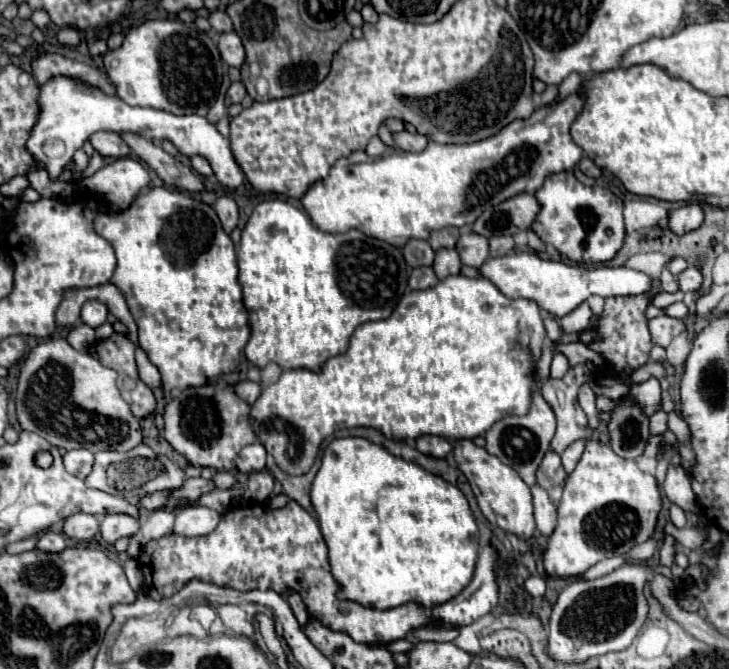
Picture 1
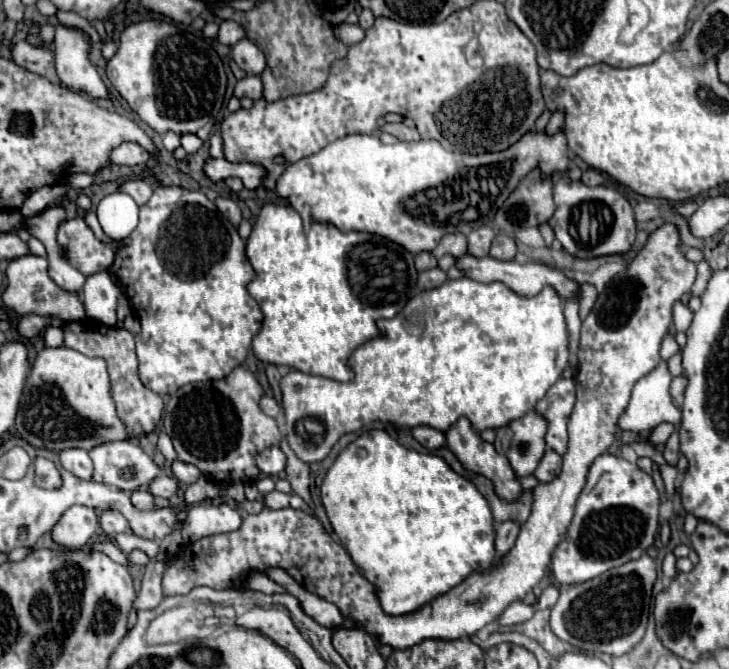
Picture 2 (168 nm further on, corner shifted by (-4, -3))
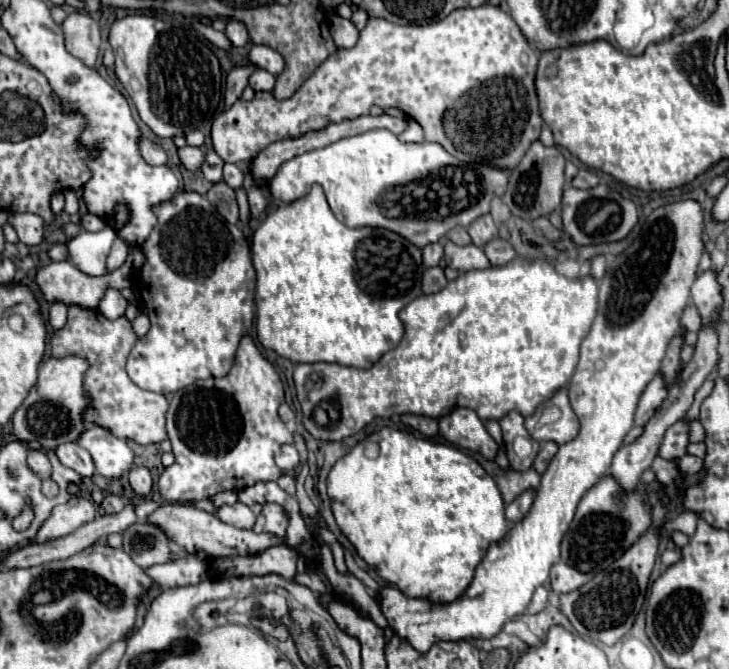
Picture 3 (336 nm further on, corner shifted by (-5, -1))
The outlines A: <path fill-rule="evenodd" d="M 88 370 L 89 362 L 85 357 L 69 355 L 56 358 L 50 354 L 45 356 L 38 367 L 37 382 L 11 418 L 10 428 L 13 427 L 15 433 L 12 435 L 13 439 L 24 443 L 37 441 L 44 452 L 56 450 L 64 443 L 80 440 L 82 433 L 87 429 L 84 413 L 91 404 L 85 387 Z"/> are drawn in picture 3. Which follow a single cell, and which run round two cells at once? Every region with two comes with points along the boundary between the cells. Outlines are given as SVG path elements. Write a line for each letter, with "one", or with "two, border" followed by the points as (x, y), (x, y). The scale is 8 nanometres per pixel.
A: one

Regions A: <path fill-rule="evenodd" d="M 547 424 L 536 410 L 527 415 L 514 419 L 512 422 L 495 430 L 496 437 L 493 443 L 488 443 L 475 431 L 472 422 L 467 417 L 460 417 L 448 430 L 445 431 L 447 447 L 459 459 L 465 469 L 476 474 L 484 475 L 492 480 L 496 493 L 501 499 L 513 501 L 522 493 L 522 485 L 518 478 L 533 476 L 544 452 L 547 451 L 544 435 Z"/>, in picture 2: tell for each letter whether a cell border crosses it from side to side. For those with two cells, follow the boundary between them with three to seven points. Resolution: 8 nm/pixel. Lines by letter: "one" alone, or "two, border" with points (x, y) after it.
A: two, border (493, 443), (493, 447), (509, 462), (509, 466), (517, 478)

